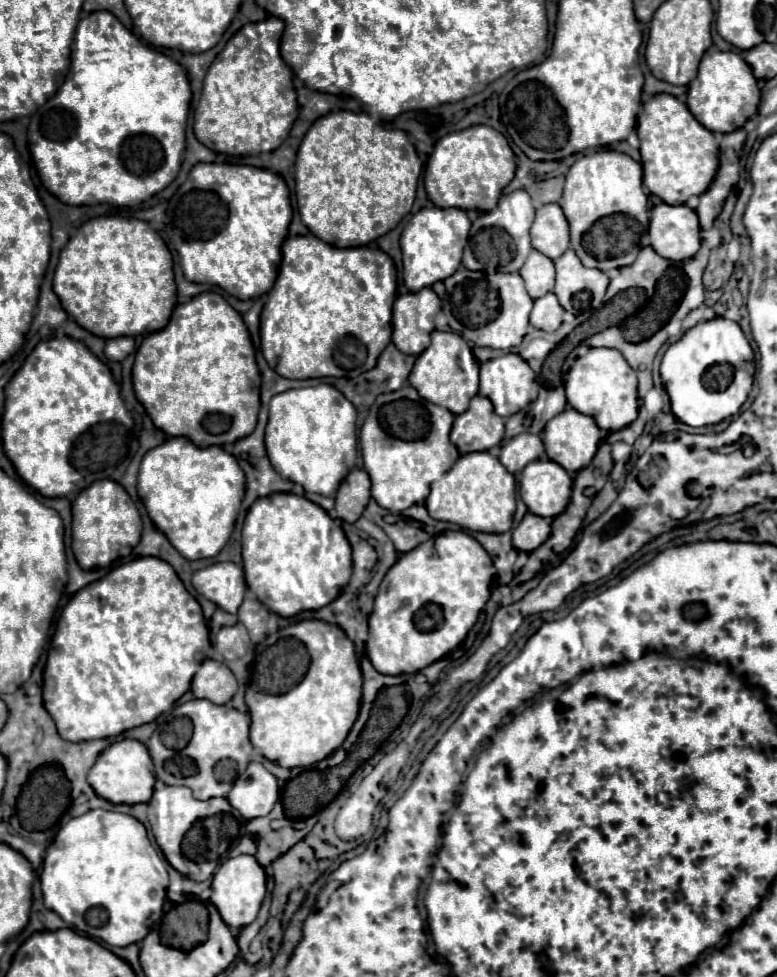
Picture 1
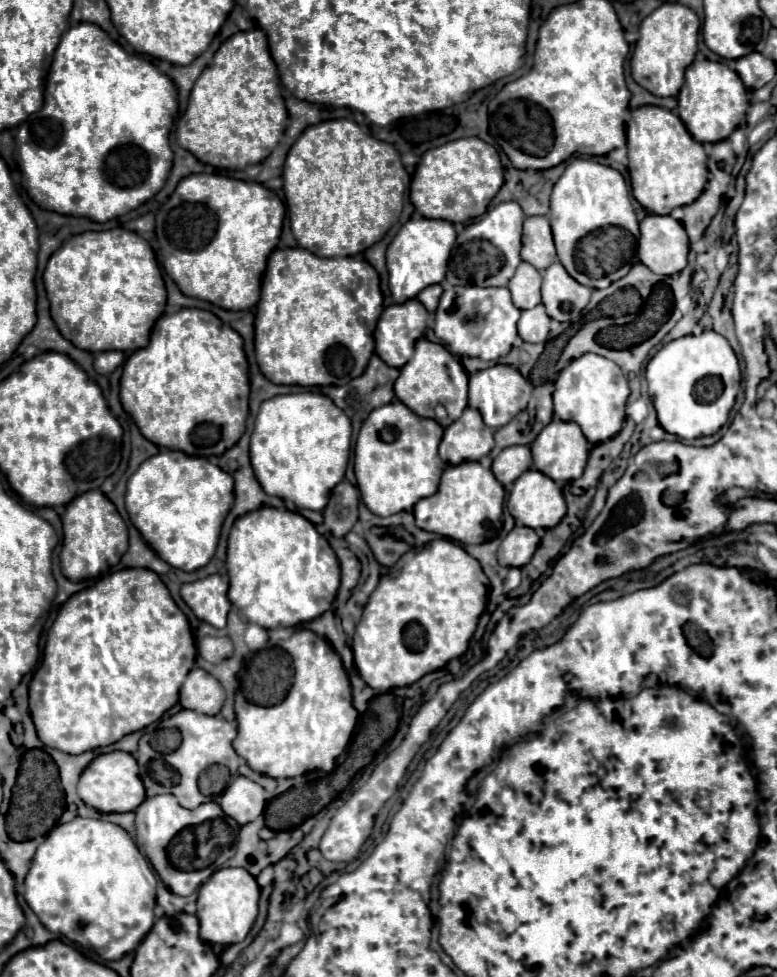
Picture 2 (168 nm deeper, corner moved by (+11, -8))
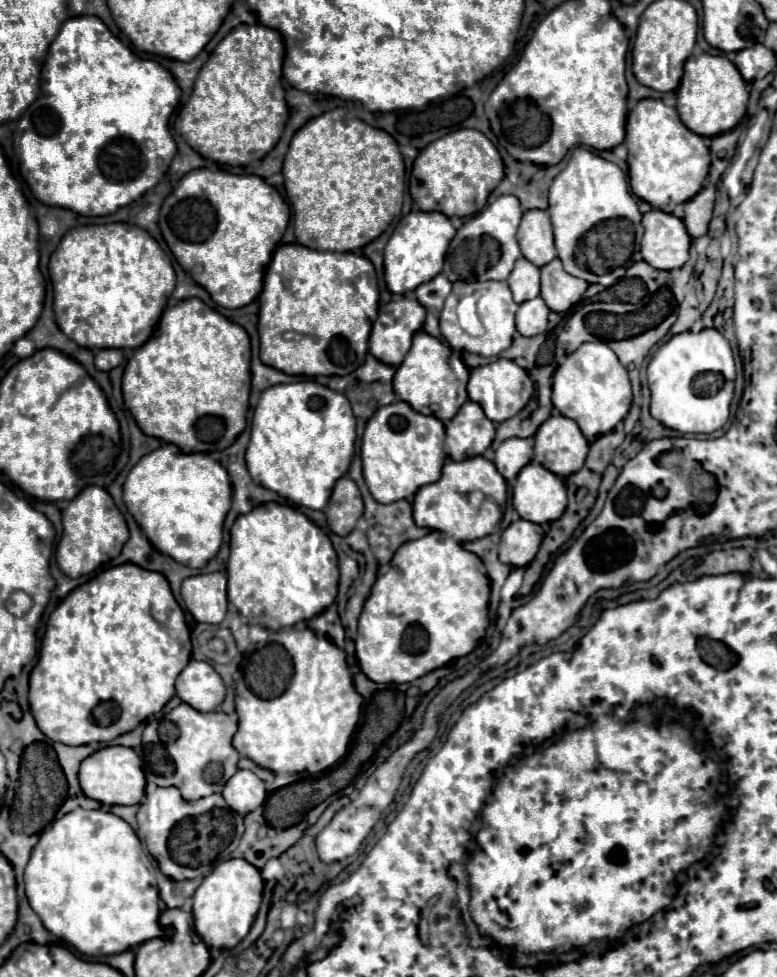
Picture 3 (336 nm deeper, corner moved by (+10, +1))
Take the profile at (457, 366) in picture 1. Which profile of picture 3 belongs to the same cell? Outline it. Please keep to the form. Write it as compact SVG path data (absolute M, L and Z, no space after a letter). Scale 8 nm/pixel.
M419 331L413 337L409 353L395 371L393 389L399 395L399 399L409 403L417 413L435 415L431 411L431 405L439 405L437 415L441 417L441 421L445 421L451 419L459 411L459 407L469 399L466 389L468 380L468 367L458 356L453 355L453 349L449 345L431 337L425 331Z

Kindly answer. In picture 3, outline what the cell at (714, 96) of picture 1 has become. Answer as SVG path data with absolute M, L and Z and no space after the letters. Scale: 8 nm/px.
M703 53L687 59L683 85L677 89L677 111L687 129L705 137L727 133L745 117L747 101L747 83L739 77L739 71L727 57Z

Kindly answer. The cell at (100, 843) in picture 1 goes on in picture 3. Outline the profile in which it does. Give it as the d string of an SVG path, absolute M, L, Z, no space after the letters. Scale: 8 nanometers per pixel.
M77 807L75 811L63 815L61 819L53 821L39 837L39 843L33 847L33 853L31 853L31 859L25 867L25 891L27 891L27 899L29 899L29 905L31 909L39 915L39 919L43 921L45 929L49 933L53 933L55 937L67 941L73 949L77 949L79 953L83 955L89 955L89 957L99 957L99 955L115 955L115 953L123 953L127 949L133 949L149 939L155 939L155 937L161 937L161 925L159 925L159 890L157 883L155 883L155 872L153 871L156 865L152 859L148 856L147 859L143 859L143 849L141 849L141 841L137 839L135 831L117 815L109 813L109 811L87 811L87 809L81 809Z

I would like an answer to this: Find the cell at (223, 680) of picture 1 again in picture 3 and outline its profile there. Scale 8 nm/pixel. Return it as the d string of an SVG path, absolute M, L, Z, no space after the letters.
M191 659L175 683L177 697L193 709L215 711L225 699L225 685L219 673L207 661Z

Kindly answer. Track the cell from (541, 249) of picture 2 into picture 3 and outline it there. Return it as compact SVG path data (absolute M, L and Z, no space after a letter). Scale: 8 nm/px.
M527 211L521 219L517 241L521 247L521 255L535 267L543 267L557 257L553 245L553 229L547 211Z

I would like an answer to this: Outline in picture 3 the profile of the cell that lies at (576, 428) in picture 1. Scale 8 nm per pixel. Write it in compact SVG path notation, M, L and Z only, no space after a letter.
M551 415L535 433L533 461L555 475L577 473L587 459L587 451L589 445L579 425L563 415Z

